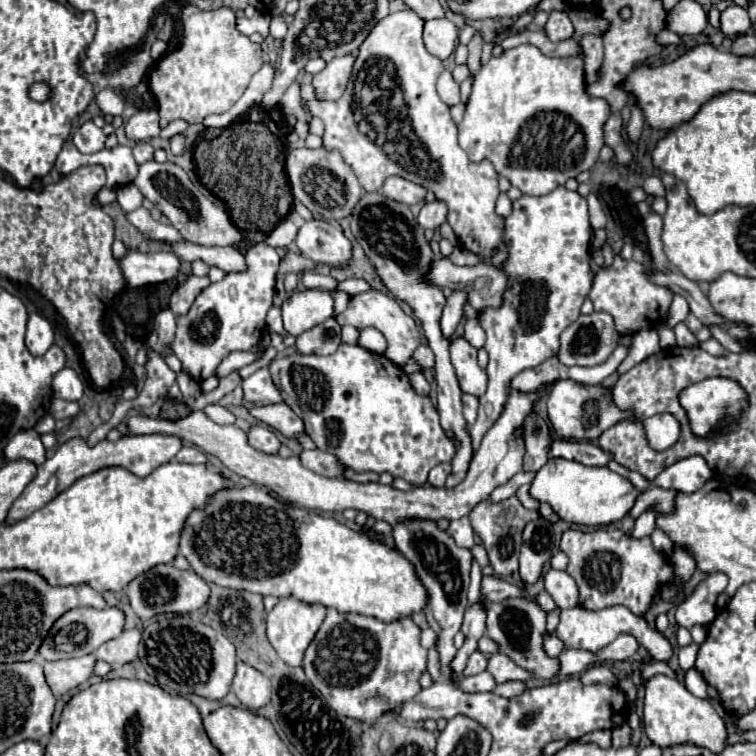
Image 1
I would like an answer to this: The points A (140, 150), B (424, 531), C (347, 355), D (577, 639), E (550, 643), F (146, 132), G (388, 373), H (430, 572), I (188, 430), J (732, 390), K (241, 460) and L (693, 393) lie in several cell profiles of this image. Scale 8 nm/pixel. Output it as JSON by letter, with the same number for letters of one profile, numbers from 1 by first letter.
{"A":1,"B":2,"C":3,"D":4,"E":5,"F":6,"G":3,"H":2,"I":7,"J":8,"K":7,"L":8}

